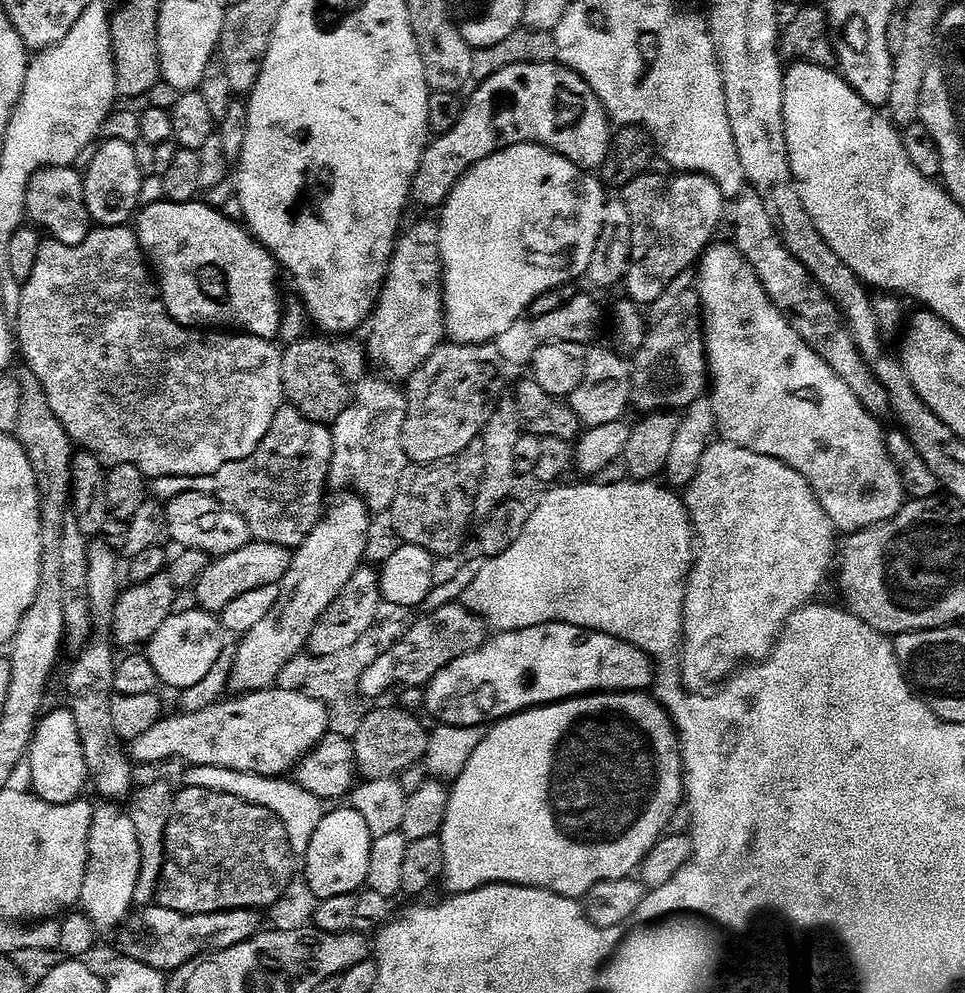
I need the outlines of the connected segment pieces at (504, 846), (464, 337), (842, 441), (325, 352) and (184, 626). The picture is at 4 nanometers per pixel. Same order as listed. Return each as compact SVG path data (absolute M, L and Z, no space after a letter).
M643 691L635 692L598 692L586 696L574 696L571 700L559 700L557 704L541 704L538 708L530 708L526 712L517 712L515 716L506 716L503 720L493 723L487 729L482 743L473 750L470 762L460 771L460 775L455 777L451 785L450 795L448 798L448 808L444 811L444 822L440 826L438 833L442 854L444 855L444 870L442 873L442 884L444 880L445 893L459 894L462 892L473 892L475 888L486 888L490 884L517 884L520 888L541 888L547 892L553 892L559 896L569 898L582 898L598 882L610 882L611 880L627 880L639 869L641 861L648 857L652 847L659 842L661 836L665 835L668 823L672 820L672 815L676 812L676 807L681 807L684 795L684 764L680 761L680 741L676 734L676 728L672 725L672 719L668 717L664 708L651 695Z
M515 144L475 164L454 186L454 190L438 212L442 265L442 315L447 335L458 344L495 342L504 331L521 323L522 317L534 302L534 298L546 294L546 290L560 288L563 284L572 284L579 276L583 277L590 266L590 258L594 258L594 246L602 234L605 203L606 189L591 171L580 168L566 157L559 156L556 152L544 147L543 144Z
M713 243L698 261L698 269L700 268L700 276L698 272L698 299L702 309L706 368L710 373L710 399L716 415L716 432L719 435L724 435L721 437L727 443L737 444L746 450L754 450L758 454L780 460L782 463L790 465L794 470L798 470L798 474L802 474L802 478L806 478L806 482L816 492L816 497L820 499L820 505L826 510L826 514L832 519L833 525L841 533L860 532L863 528L872 528L875 524L881 524L894 518L906 503L906 493L902 486L900 471L888 453L886 432L885 429L880 429L881 421L864 409L862 402L858 402L854 390L850 390L850 386L846 382L842 382L842 378L838 378L838 374L834 374L831 366L797 334L793 321L776 309L774 302L766 294L758 274L735 243L715 244Z
M315 334L283 349L280 364L284 368L284 399L307 420L319 424L334 422L348 408L356 387L365 379L366 348L356 338L329 338Z
M203 610L196 612L173 611L172 615L158 626L152 639L147 641L146 655L159 683L168 688L183 690L192 688L210 674L221 663L220 647L226 639L222 625L213 613Z

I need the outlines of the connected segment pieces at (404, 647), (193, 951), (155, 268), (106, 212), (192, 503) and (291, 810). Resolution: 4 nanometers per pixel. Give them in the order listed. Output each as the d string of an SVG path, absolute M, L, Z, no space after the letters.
M446 603L440 607L433 607L432 610L433 612L417 618L413 628L402 640L392 649L382 653L362 674L359 695L380 696L387 688L396 688L399 684L404 688L423 689L443 668L450 666L450 662L471 652L477 652L484 645L485 629L481 621L473 616L463 603Z
M153 906L136 914L129 915L118 928L119 955L156 968L161 974L171 974L197 956L230 950L230 946L238 946L262 931L261 913L255 908L228 908L225 912L179 912Z
M201 202L159 203L150 205L148 209L145 207L139 213L140 221L138 216L134 231L140 239L140 249L144 251L147 263L158 281L164 309L185 326L199 325L199 320L217 320L221 329L275 341L280 332L280 280L276 277L276 259L256 241L247 227L239 223L236 225L222 213L207 208Z
M105 139L100 145L100 149L95 149L96 157L88 164L88 172L83 173L84 201L89 217L97 225L119 228L127 225L141 207L140 191L143 190L144 184L140 181L140 164L136 161L136 148L131 143Z
M182 493L167 501L164 509L167 535L177 540L181 549L204 551L209 558L234 554L252 540L246 522L234 510L224 507L215 495L206 493Z
M195 766L195 773L200 775L192 780L193 785L198 789L210 789L215 792L230 794L232 797L242 798L252 805L260 805L270 810L283 824L289 840L292 842L292 851L296 854L307 853L310 846L310 838L322 822L326 811L325 801L312 793L299 787L293 781L284 780L283 777L266 777L254 775L252 772L226 770L224 767Z

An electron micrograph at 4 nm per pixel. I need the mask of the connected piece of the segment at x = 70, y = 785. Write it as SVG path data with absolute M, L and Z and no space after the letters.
M60 706L57 712L45 711L39 717L36 731L32 733L32 742L28 746L26 768L32 779L31 791L38 798L51 804L70 804L81 799L80 792L89 783L90 777L86 758L82 754L82 742L78 730L74 730L74 720L67 707Z

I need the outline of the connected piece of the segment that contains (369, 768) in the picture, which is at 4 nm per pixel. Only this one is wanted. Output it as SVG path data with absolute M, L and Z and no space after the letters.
M380 708L372 712L356 728L356 740L351 741L352 754L355 757L355 771L364 780L386 780L395 777L396 772L404 772L411 764L419 765L427 750L429 733L408 712L400 708Z

